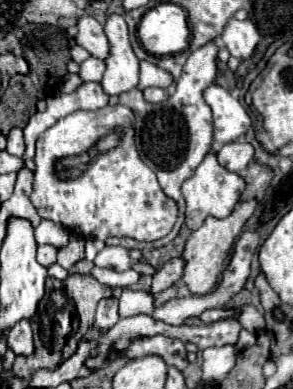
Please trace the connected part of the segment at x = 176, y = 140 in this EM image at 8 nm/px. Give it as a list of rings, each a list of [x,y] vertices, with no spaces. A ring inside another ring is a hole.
[[[207,42],[205,46],[193,50],[183,66],[181,78],[177,80],[175,94],[163,106],[151,106],[149,102],[145,102],[141,90],[137,90],[137,88],[123,92],[119,96],[119,104],[129,106],[135,112],[135,144],[137,144],[137,152],[139,152],[141,160],[151,170],[155,170],[163,192],[179,204],[179,222],[177,222],[175,230],[157,246],[173,240],[179,226],[183,224],[185,200],[183,200],[179,188],[193,174],[193,170],[201,164],[205,154],[211,150],[213,120],[211,120],[211,108],[203,100],[203,90],[207,86],[211,86],[217,78],[217,52],[219,52],[217,42]]]

